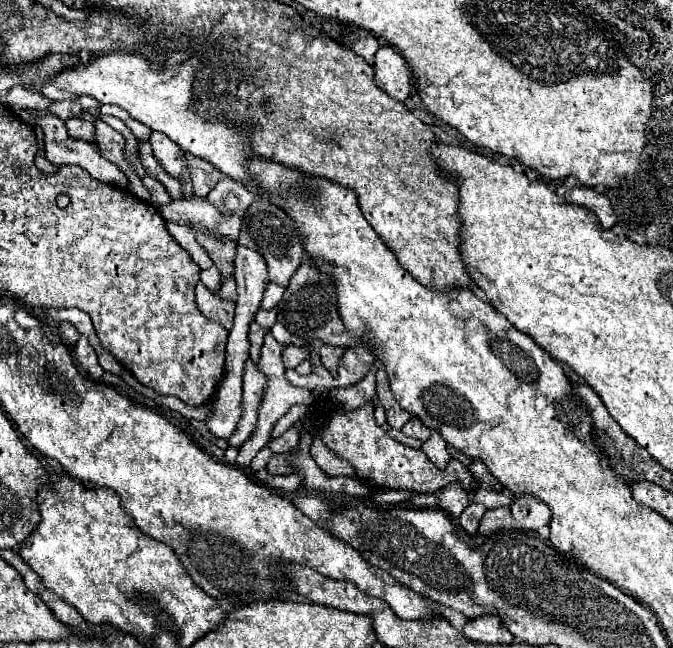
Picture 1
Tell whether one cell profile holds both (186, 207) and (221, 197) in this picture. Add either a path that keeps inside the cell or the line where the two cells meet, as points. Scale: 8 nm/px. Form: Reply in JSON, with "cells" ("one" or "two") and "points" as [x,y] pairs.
{"cells":"two","points":[[206,197],[206,199],[210,203],[213,203],[223,214],[226,214],[227,216],[233,215],[236,217],[242,217]]}

